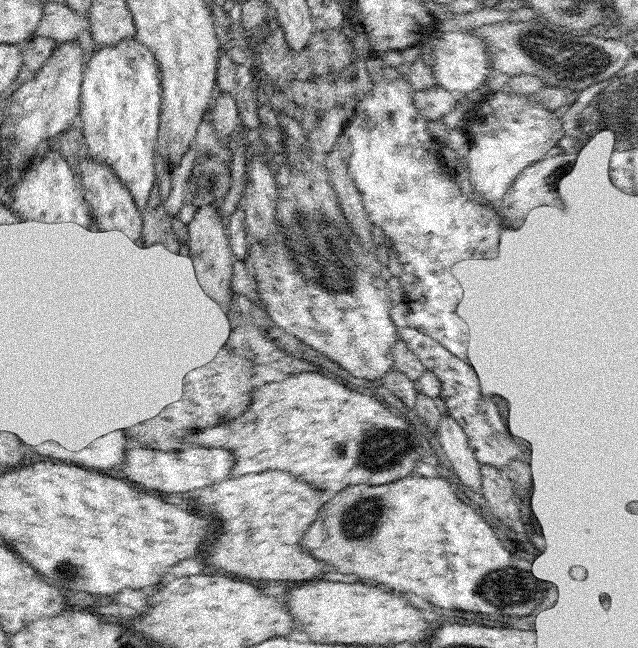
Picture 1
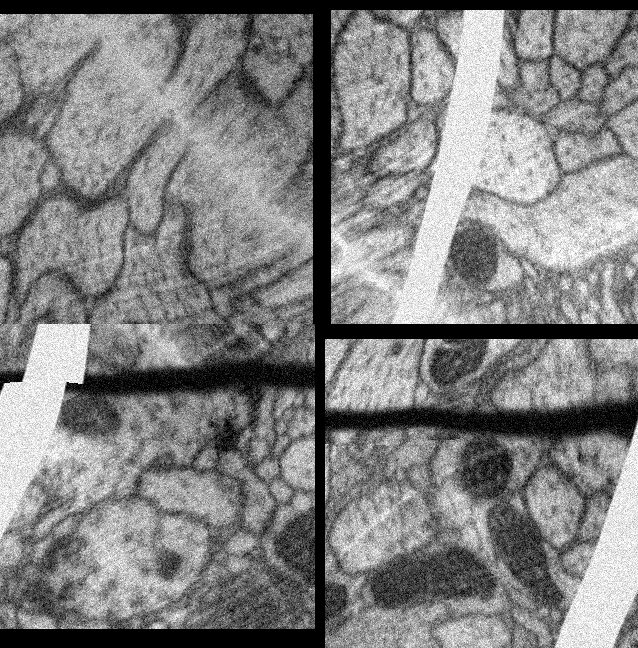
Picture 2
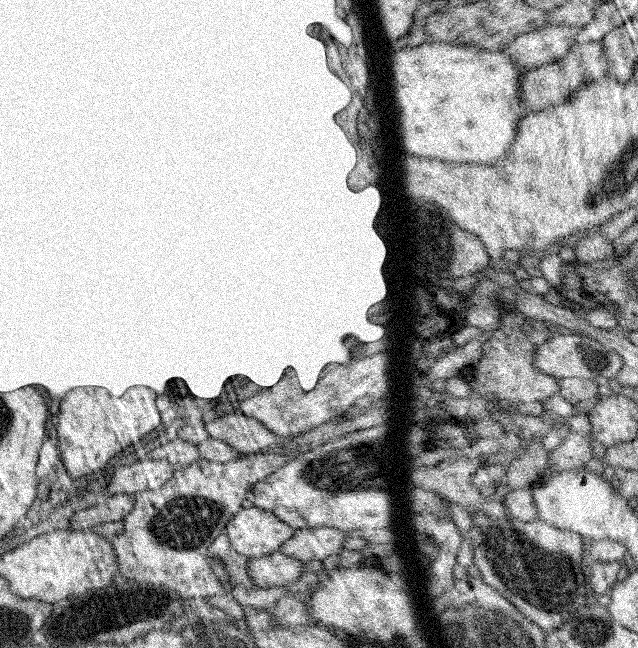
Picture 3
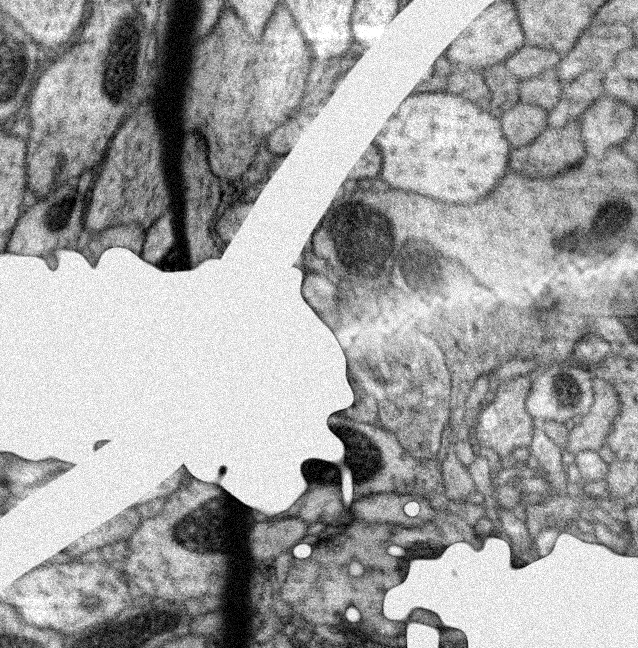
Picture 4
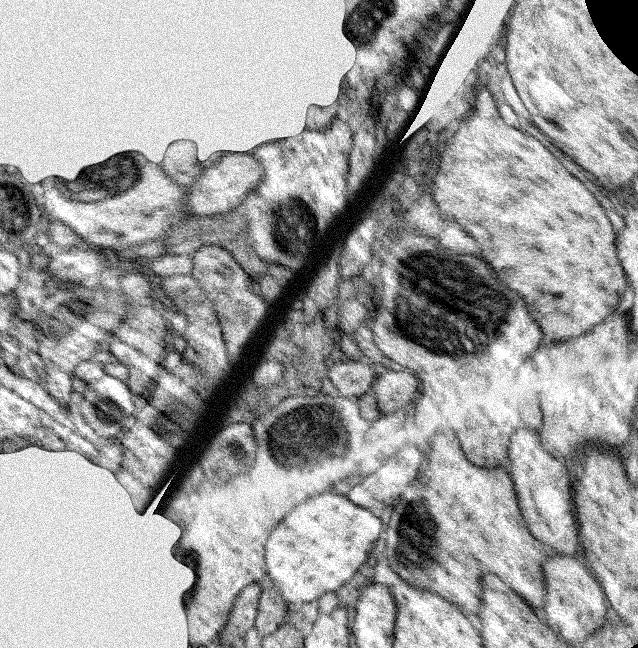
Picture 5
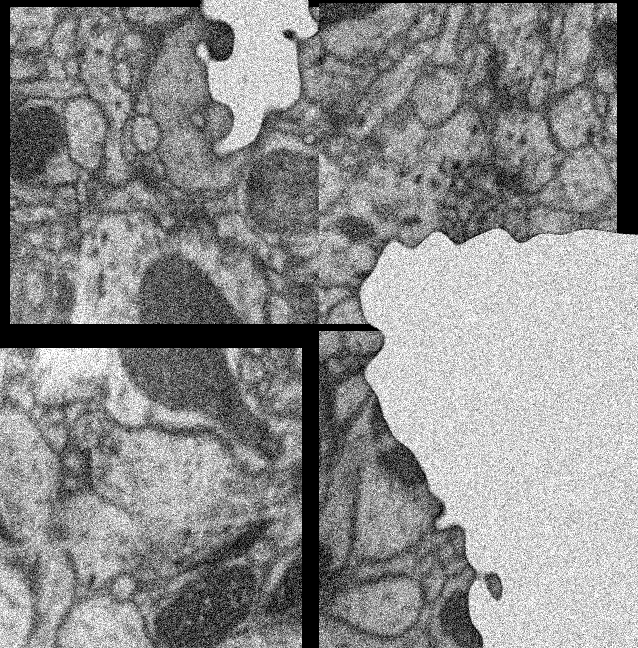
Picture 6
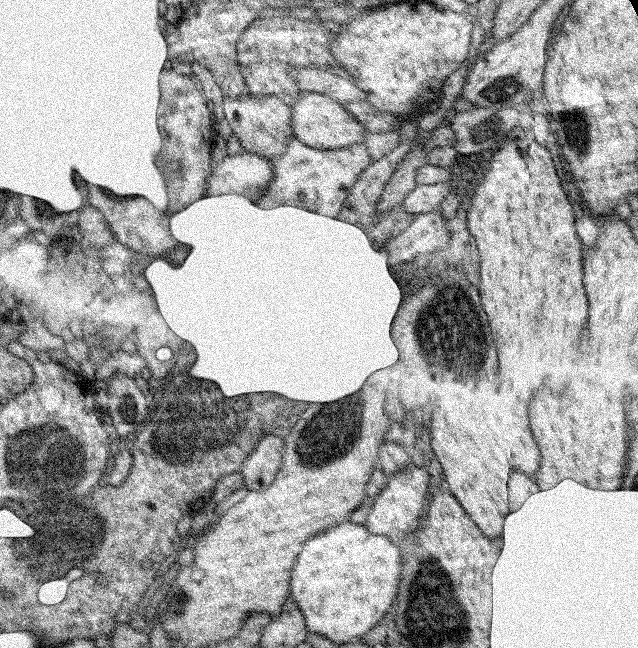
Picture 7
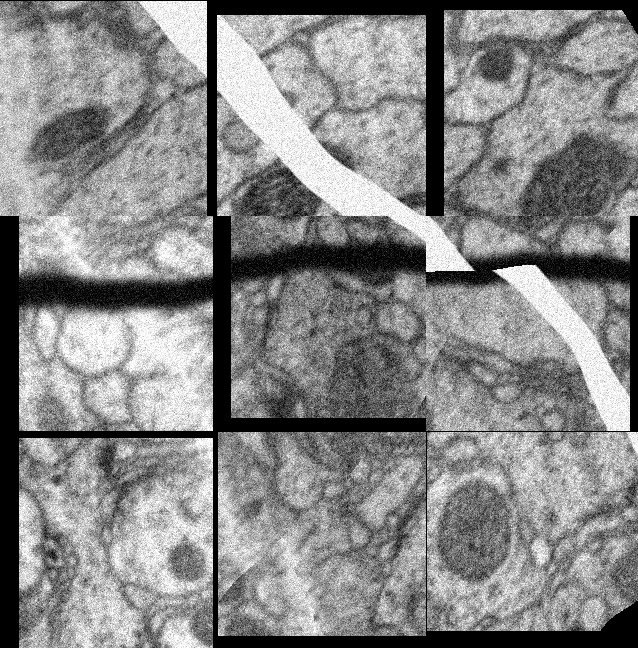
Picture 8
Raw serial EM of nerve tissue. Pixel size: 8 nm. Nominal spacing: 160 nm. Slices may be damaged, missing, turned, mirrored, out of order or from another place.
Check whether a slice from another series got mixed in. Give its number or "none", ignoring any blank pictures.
6

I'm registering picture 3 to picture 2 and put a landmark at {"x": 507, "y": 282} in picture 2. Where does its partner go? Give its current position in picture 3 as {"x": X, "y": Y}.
{"x": 484, "y": 262}

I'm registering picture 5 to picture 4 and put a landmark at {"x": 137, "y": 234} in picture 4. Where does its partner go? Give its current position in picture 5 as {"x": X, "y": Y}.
{"x": 552, "y": 307}

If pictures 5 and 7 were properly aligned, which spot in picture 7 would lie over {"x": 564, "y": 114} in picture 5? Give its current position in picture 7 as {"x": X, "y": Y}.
{"x": 580, "y": 111}

